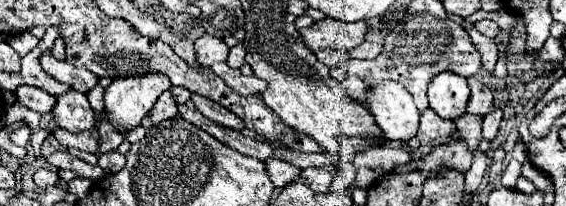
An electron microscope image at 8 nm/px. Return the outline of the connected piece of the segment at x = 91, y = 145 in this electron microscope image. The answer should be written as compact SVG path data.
M58 127L58 129L54 129L54 137L64 147L76 147L80 151L86 151L86 153L92 153L92 155L100 155L100 135L98 135L96 127L86 129L82 133L70 133L70 131Z

